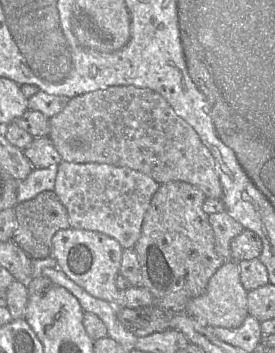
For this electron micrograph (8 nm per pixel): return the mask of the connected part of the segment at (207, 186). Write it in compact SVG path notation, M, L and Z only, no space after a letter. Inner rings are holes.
M133 85L110 86L71 98L63 111L50 118L49 138L66 162L128 167L148 175L158 184L186 182L202 191L206 198L222 198L222 186L209 149L201 142L196 131L174 112L168 102L148 88Z

